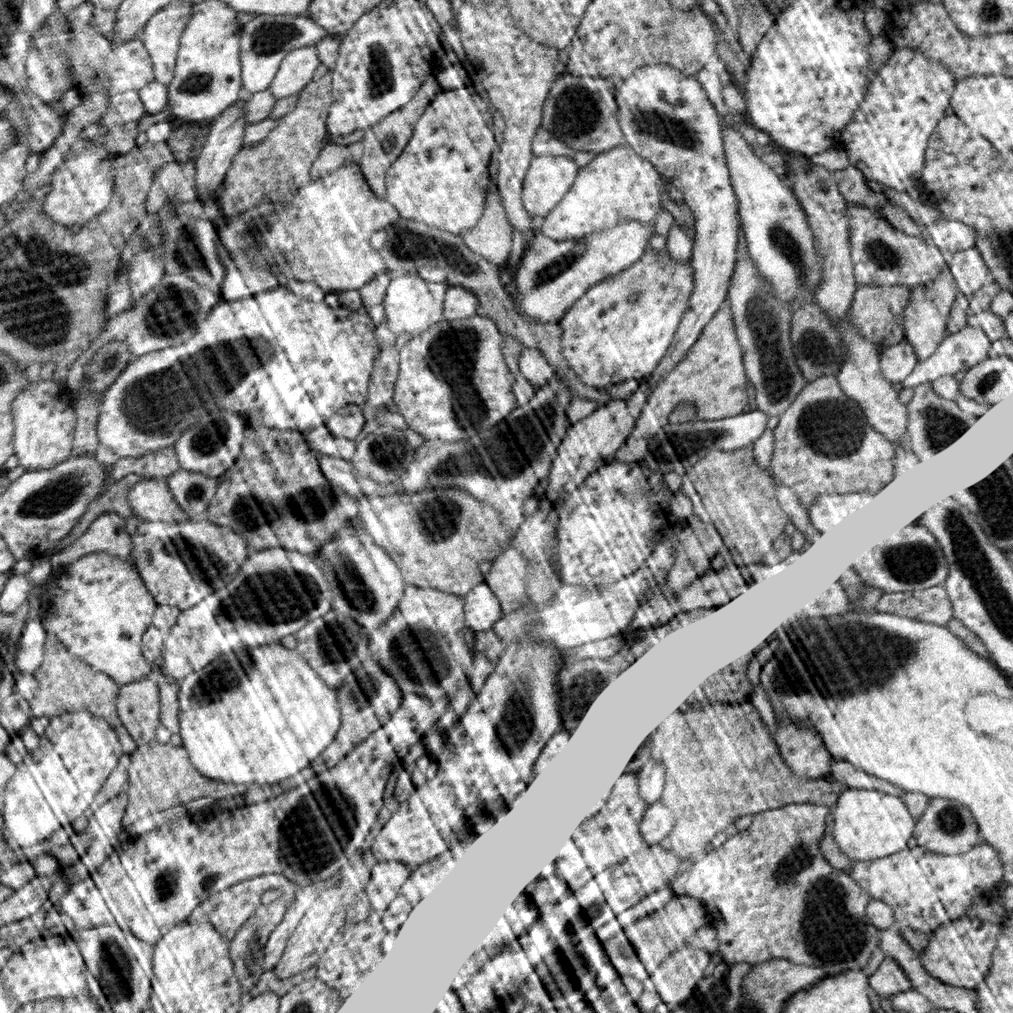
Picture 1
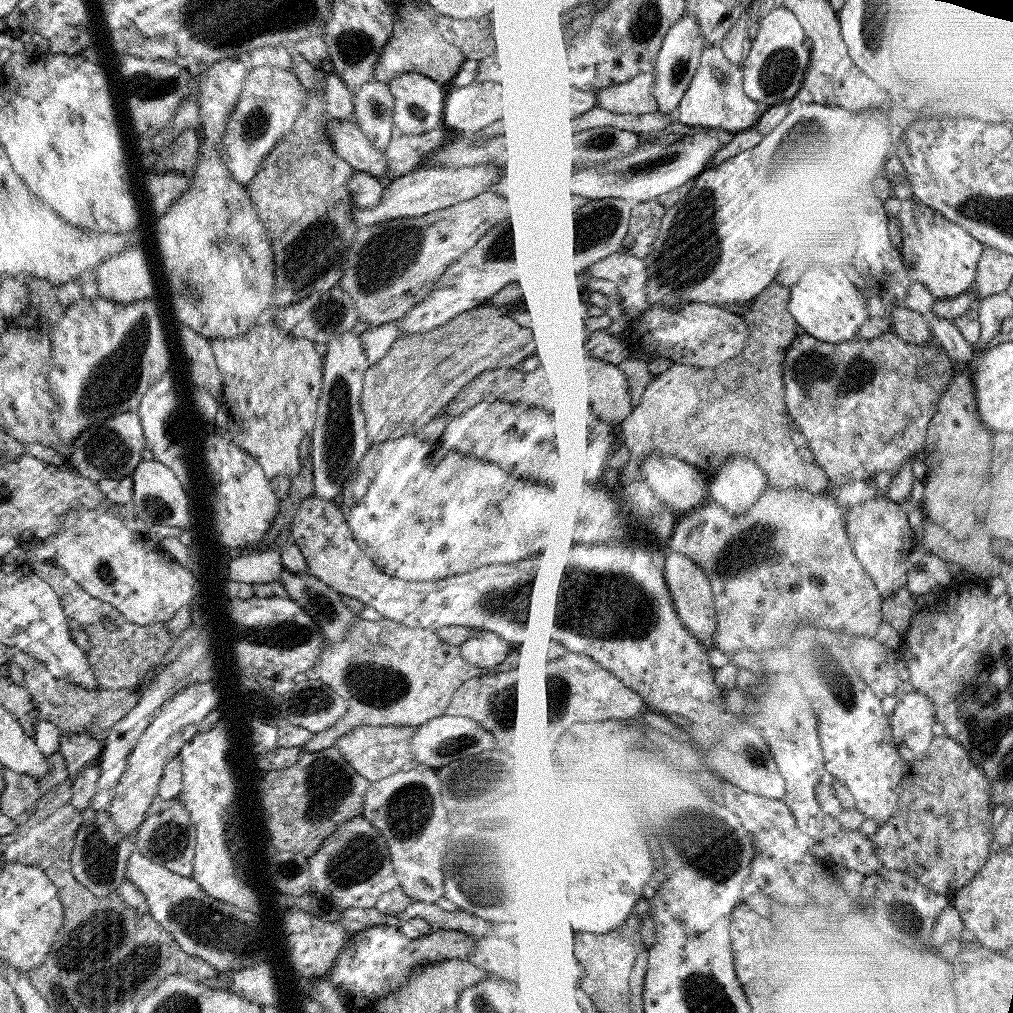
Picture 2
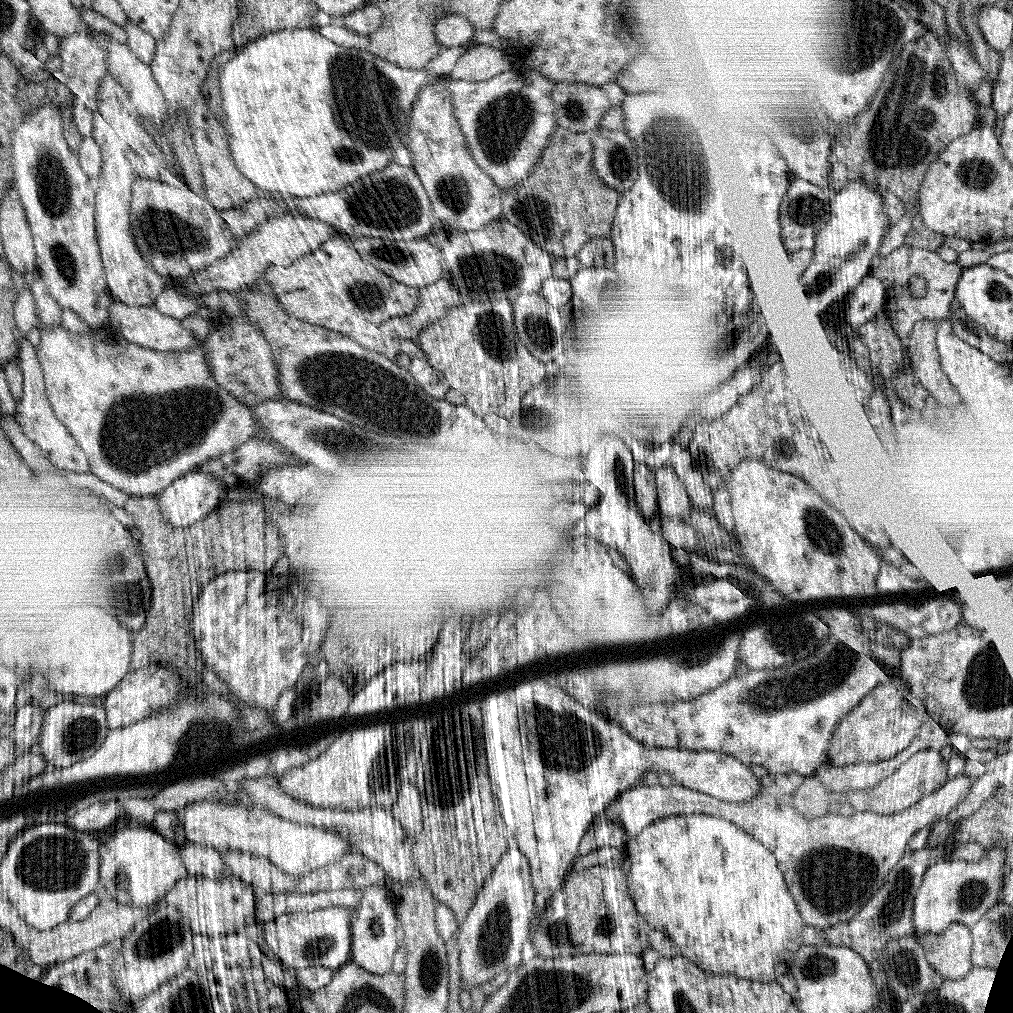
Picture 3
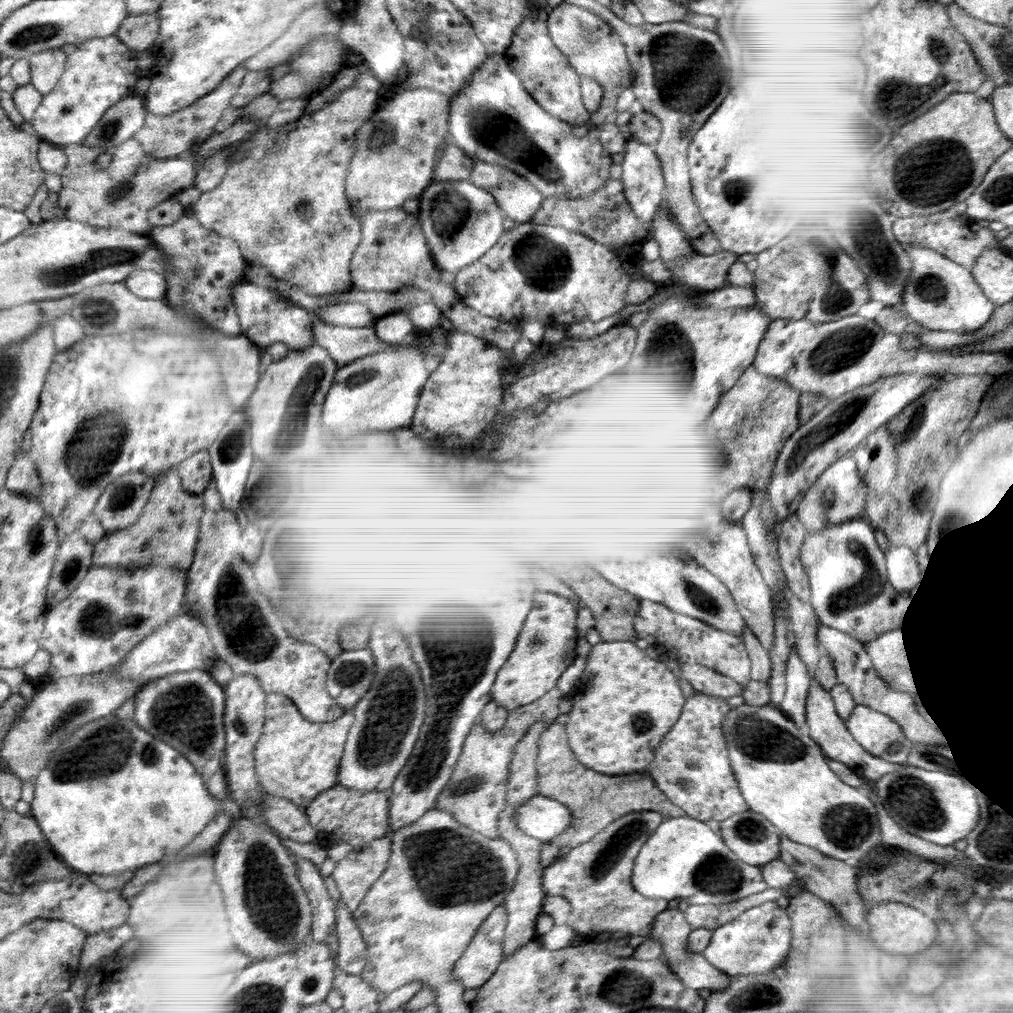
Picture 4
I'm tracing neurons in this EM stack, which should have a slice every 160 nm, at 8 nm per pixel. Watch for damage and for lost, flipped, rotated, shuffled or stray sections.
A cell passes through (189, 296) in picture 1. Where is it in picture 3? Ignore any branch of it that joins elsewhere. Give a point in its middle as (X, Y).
(805, 209)

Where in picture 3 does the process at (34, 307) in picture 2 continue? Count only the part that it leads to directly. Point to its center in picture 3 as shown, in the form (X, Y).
(884, 725)

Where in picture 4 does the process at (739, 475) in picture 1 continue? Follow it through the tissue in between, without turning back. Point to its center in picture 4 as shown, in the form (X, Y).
(614, 609)

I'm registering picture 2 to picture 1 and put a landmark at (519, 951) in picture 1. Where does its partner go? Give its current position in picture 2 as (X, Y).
(825, 707)

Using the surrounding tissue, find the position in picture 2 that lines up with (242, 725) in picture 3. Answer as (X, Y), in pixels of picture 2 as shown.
(668, 267)

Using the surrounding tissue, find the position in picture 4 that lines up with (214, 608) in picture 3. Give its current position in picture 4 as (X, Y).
(622, 756)

